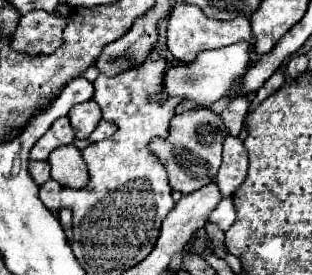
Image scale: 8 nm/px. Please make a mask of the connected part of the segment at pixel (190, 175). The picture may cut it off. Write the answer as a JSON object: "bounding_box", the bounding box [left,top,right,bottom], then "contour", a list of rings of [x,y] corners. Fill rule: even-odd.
{"bounding_box":[148,108,228,194],"contour":[[[194,108],[176,114],[170,120],[170,132],[166,138],[154,138],[148,148],[154,156],[162,160],[162,166],[168,172],[168,182],[172,190],[182,194],[190,194],[204,184],[212,182],[218,174],[222,162],[222,142],[228,136],[228,130],[220,118],[220,114],[208,108]]]}

